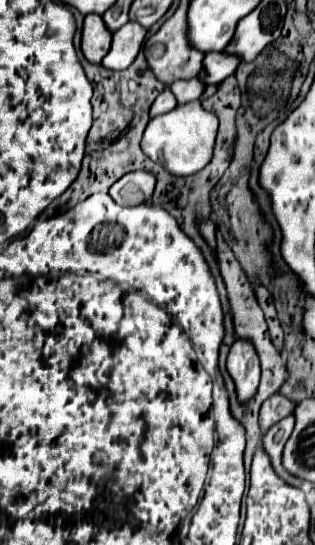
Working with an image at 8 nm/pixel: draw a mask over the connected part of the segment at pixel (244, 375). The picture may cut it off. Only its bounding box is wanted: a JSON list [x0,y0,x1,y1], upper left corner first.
[227,340,259,402]

